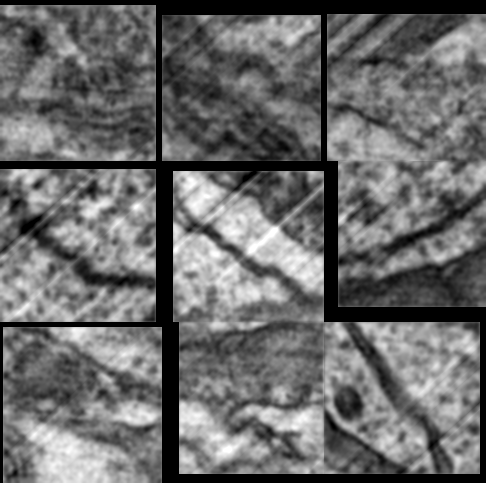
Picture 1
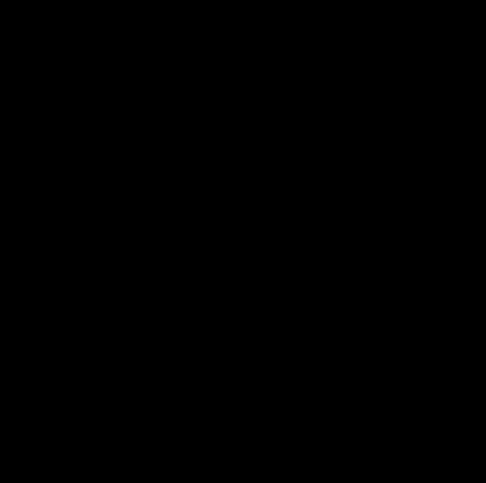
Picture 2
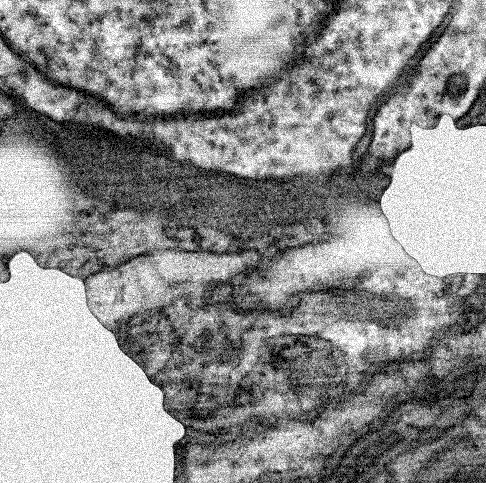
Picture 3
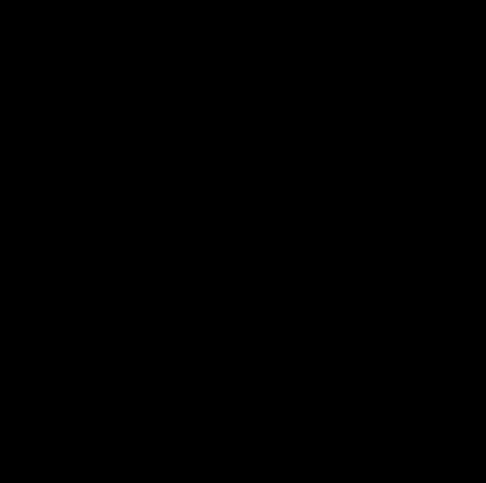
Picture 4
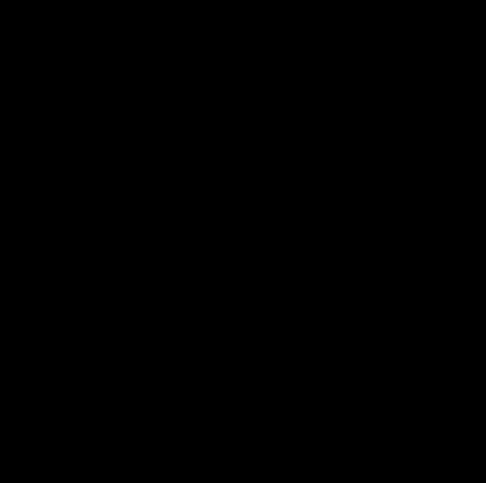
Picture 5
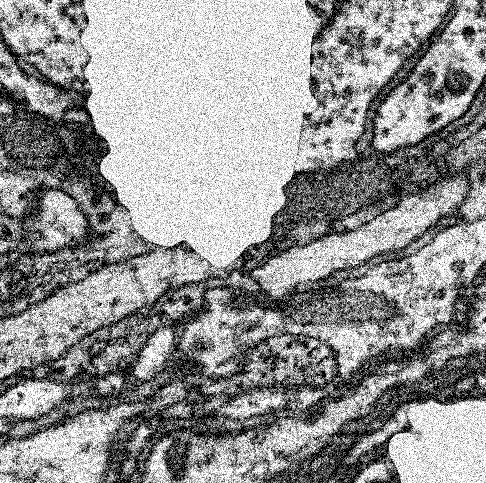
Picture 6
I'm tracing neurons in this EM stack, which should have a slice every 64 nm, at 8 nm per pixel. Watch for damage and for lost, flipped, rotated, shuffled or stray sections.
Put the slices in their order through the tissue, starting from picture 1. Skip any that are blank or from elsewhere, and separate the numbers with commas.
1, 3, 6

